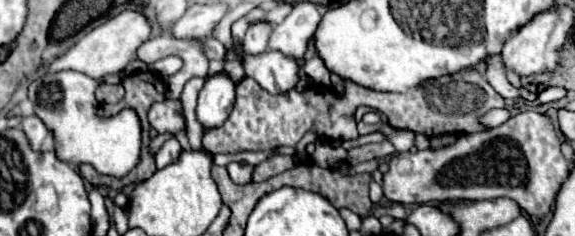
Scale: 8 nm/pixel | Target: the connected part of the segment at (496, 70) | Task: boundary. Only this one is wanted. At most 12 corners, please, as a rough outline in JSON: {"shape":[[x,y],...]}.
{"shape":[[501,55],[485,59],[485,77],[505,99],[535,101],[537,95],[525,95],[507,81],[507,69]]}

